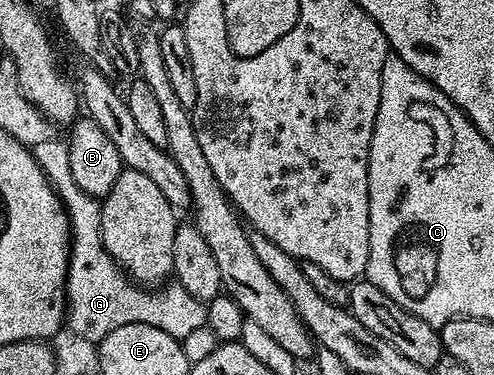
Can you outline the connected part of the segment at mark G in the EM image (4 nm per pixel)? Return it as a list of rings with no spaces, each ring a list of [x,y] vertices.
[[[62,137],[42,141],[33,147],[41,172],[49,180],[55,195],[63,201],[71,225],[71,265],[67,267],[66,329],[98,344],[113,328],[124,324],[153,324],[169,336],[185,339],[192,331],[207,325],[207,307],[198,302],[185,288],[177,284],[163,284],[158,288],[144,288],[132,282],[123,269],[113,261],[101,240],[101,202],[81,192],[73,171],[69,168],[69,148]]]

